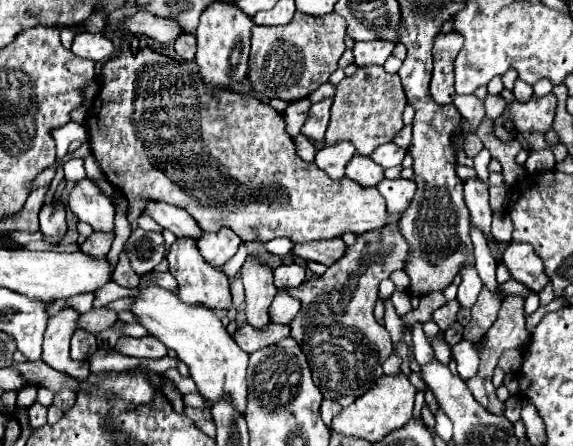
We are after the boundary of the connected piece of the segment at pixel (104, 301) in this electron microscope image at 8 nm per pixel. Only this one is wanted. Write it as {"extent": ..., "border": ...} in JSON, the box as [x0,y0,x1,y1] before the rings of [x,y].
{"extent":[93,280,138,308],"border":[[[111,280],[109,283],[98,289],[94,295],[95,300],[93,307],[98,308],[106,306],[109,303],[124,297],[135,297],[138,295],[138,288],[125,288],[121,287],[116,282]]]}

